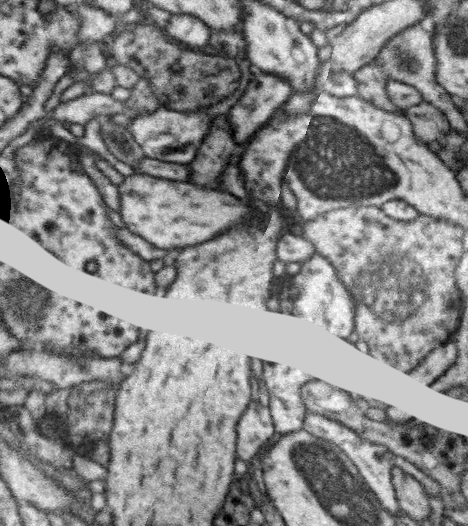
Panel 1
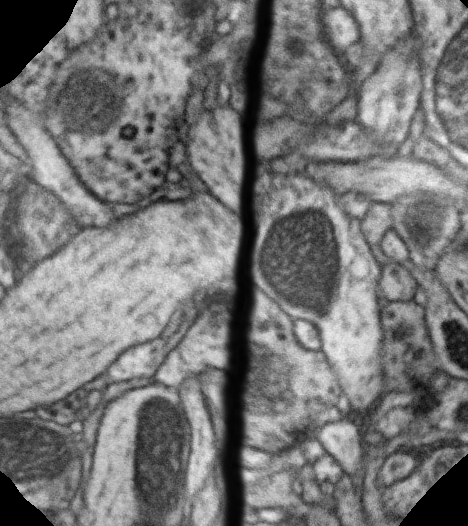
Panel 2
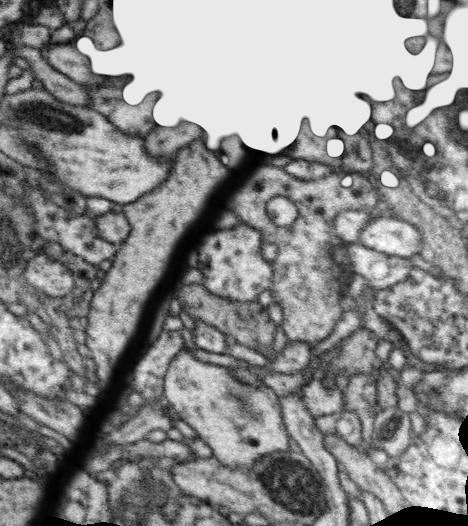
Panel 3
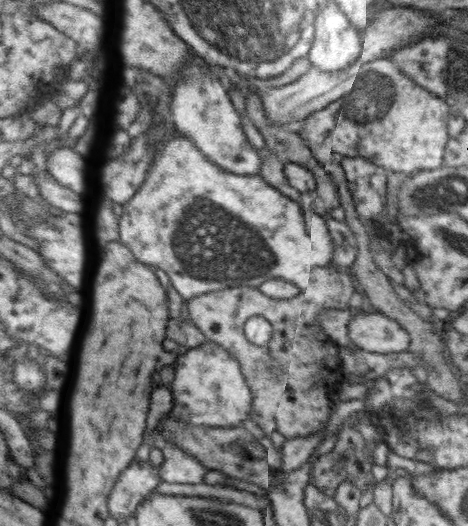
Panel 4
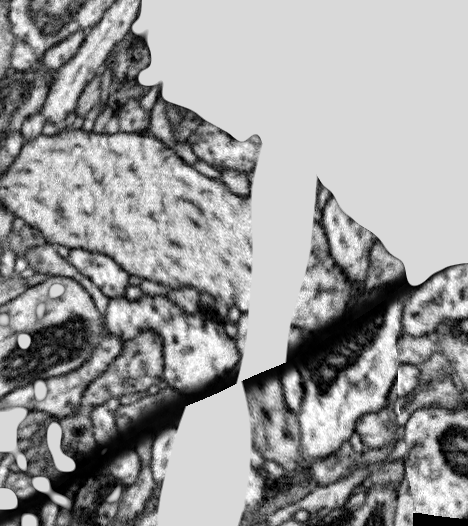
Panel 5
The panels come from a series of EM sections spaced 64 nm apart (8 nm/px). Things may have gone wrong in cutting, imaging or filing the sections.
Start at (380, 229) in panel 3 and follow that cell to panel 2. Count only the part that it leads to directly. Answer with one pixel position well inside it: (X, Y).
(342, 439)

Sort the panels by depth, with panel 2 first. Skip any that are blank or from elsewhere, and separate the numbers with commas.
2, 1, 5, 4, 3

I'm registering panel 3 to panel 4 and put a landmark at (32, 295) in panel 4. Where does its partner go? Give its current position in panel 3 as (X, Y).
(52, 200)

